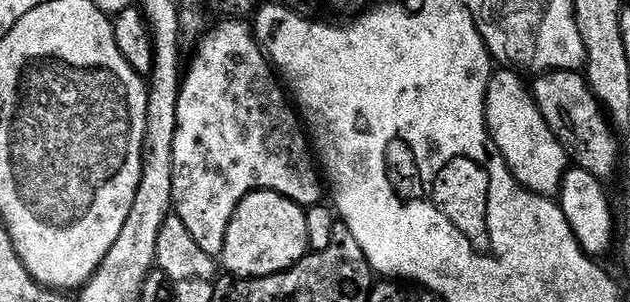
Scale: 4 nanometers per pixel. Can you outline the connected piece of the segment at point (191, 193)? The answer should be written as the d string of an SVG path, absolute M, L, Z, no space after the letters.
M224 22L217 28L213 34L208 34L204 38L204 44L200 51L196 54L196 63L192 67L187 67L186 77L182 82L182 93L180 95L180 108L178 110L178 128L176 129L175 140L175 168L172 174L172 189L178 186L184 186L184 199L176 202L174 206L175 213L185 222L186 228L197 239L208 254L213 256L223 255L224 237L228 231L230 220L236 214L236 210L242 204L245 197L254 190L277 190L279 194L285 194L288 198L301 204L309 204L308 202L316 202L320 198L320 190L316 187L316 182L312 178L296 178L296 166L292 162L288 162L285 166L275 166L272 162L264 159L266 152L265 142L256 142L256 86L252 86L252 78L256 78L256 74L260 74L260 53L262 53L261 43L258 41L251 25L247 26L244 22Z

